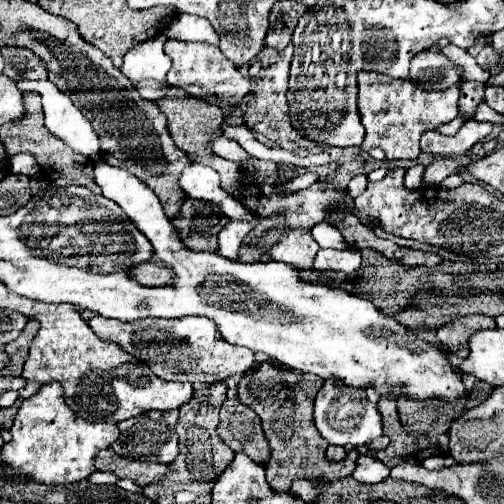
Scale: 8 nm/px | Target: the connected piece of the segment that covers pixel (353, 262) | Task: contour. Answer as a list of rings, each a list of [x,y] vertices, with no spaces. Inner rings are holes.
[[[344,248],[344,250],[318,250],[314,260],[314,270],[338,270],[344,274],[352,274],[360,266],[360,250]]]

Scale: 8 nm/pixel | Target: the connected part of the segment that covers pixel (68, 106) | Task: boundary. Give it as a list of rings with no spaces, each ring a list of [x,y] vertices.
[[[20,80],[16,82],[20,90],[30,90],[30,92],[38,92],[42,96],[42,108],[44,108],[44,116],[46,116],[46,128],[58,136],[66,146],[70,146],[72,150],[76,150],[78,154],[84,154],[92,160],[100,158],[100,138],[98,134],[94,134],[92,130],[92,124],[90,120],[72,104],[72,100],[60,92],[50,80],[38,80],[38,82],[32,82],[32,80]]]

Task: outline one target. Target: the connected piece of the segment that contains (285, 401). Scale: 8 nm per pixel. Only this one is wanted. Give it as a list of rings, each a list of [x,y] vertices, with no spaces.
[[[262,366],[254,372],[244,374],[242,380],[238,382],[238,400],[244,402],[246,406],[250,406],[260,416],[262,430],[270,442],[272,456],[266,464],[266,480],[276,492],[288,492],[296,478],[322,476],[326,480],[338,480],[338,478],[350,476],[356,466],[358,452],[350,452],[350,460],[342,460],[342,462],[328,462],[324,456],[328,442],[316,430],[314,416],[312,416],[314,398],[318,394],[322,382],[324,380],[320,380],[316,376],[306,378],[300,372],[296,376],[296,382],[292,382],[292,384],[264,382]]]

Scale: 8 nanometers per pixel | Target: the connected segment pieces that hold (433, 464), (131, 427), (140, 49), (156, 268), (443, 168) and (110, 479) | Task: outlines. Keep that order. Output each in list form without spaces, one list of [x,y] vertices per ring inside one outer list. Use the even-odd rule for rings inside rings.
[[[448,454],[446,456],[432,456],[422,461],[422,465],[430,470],[440,470],[454,464],[457,464],[457,462]]]
[[[168,410],[168,412],[144,412],[136,418],[124,420],[118,424],[120,428],[120,438],[118,442],[112,444],[112,450],[118,456],[124,458],[132,458],[132,460],[148,460],[148,462],[164,462],[164,464],[172,464],[174,458],[180,452],[178,446],[178,434],[174,430],[178,422],[178,410]]]
[[[160,34],[148,42],[140,42],[132,46],[124,58],[122,72],[132,80],[140,82],[146,78],[164,80],[170,70],[170,58],[164,54],[166,38]]]
[[[144,262],[136,268],[132,268],[132,276],[144,286],[164,286],[174,280],[174,270],[168,266],[162,266],[162,264]]]
[[[436,160],[436,162],[426,166],[424,180],[432,182],[432,184],[440,184],[444,178],[457,172],[459,172],[459,167],[454,160]]]
[[[96,472],[96,474],[92,474],[88,480],[90,480],[91,484],[97,485],[114,485],[118,482],[116,474],[112,474],[112,472]]]

